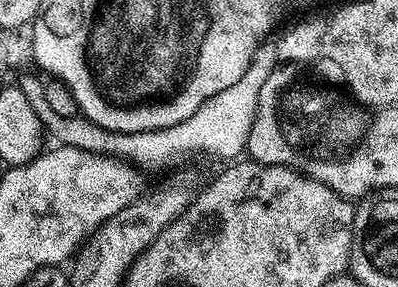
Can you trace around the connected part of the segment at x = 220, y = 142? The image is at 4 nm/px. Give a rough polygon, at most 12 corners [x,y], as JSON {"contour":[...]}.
{"contour":[[262,44],[226,92],[170,128],[112,134],[18,85],[59,145],[164,170],[195,154],[239,159],[276,63]]}

